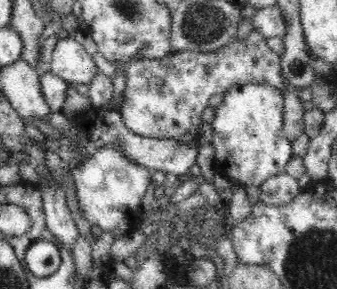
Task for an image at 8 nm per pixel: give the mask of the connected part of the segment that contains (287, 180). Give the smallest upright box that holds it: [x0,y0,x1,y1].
[259,172,301,206]

